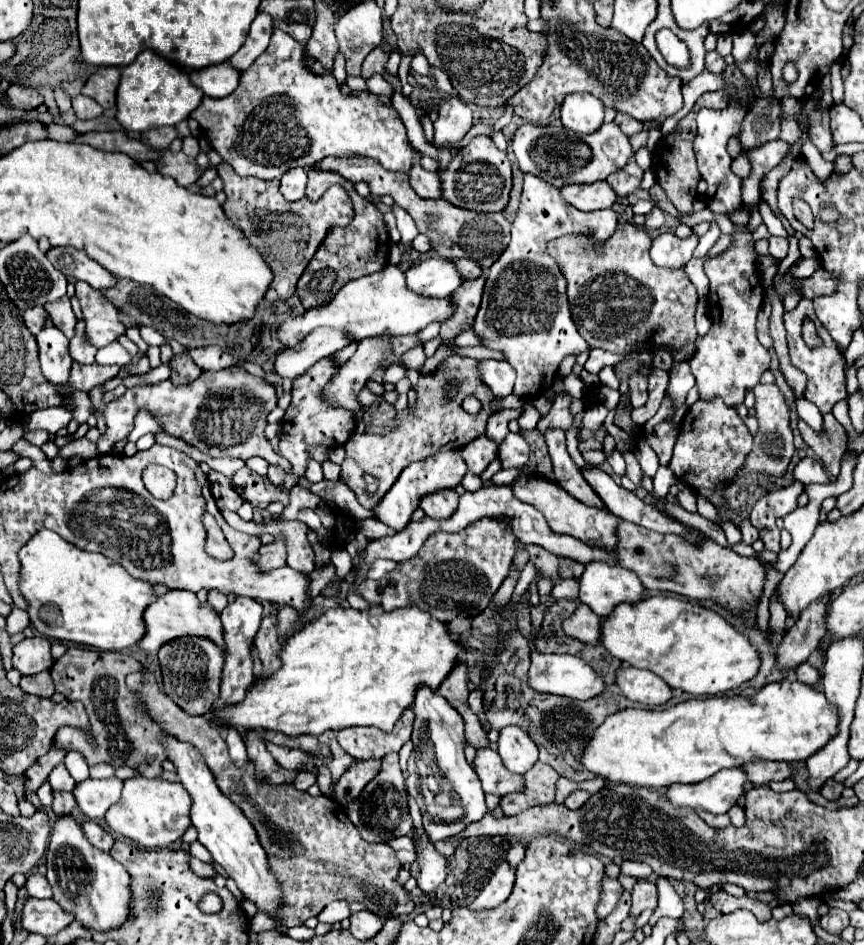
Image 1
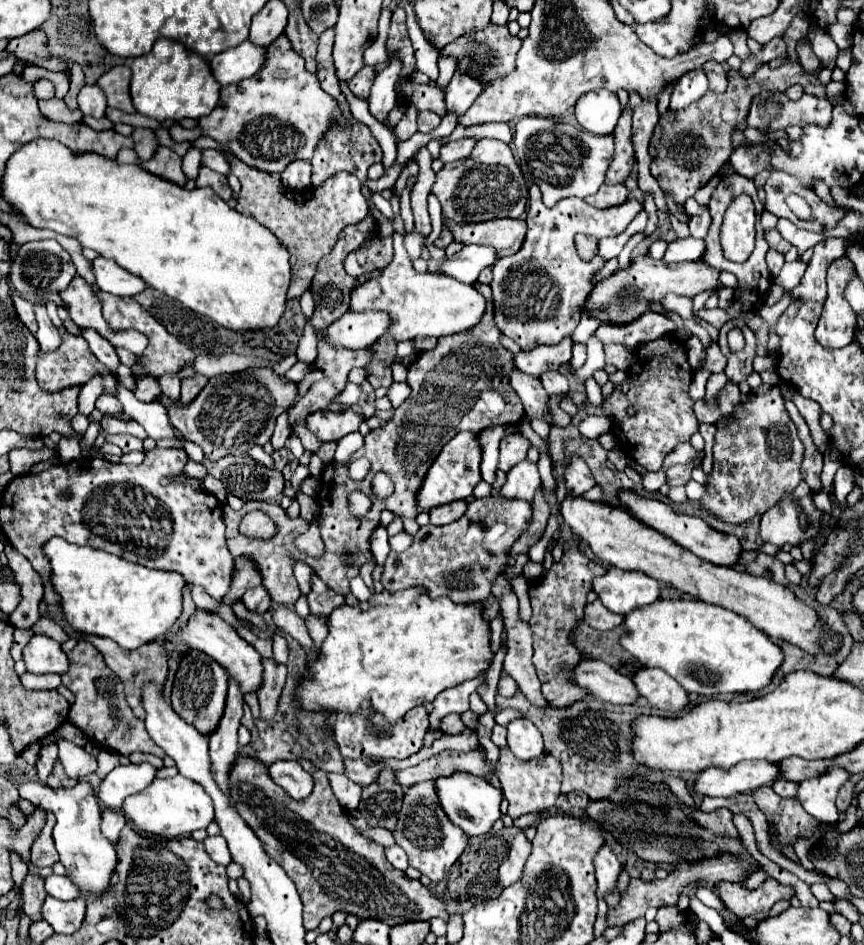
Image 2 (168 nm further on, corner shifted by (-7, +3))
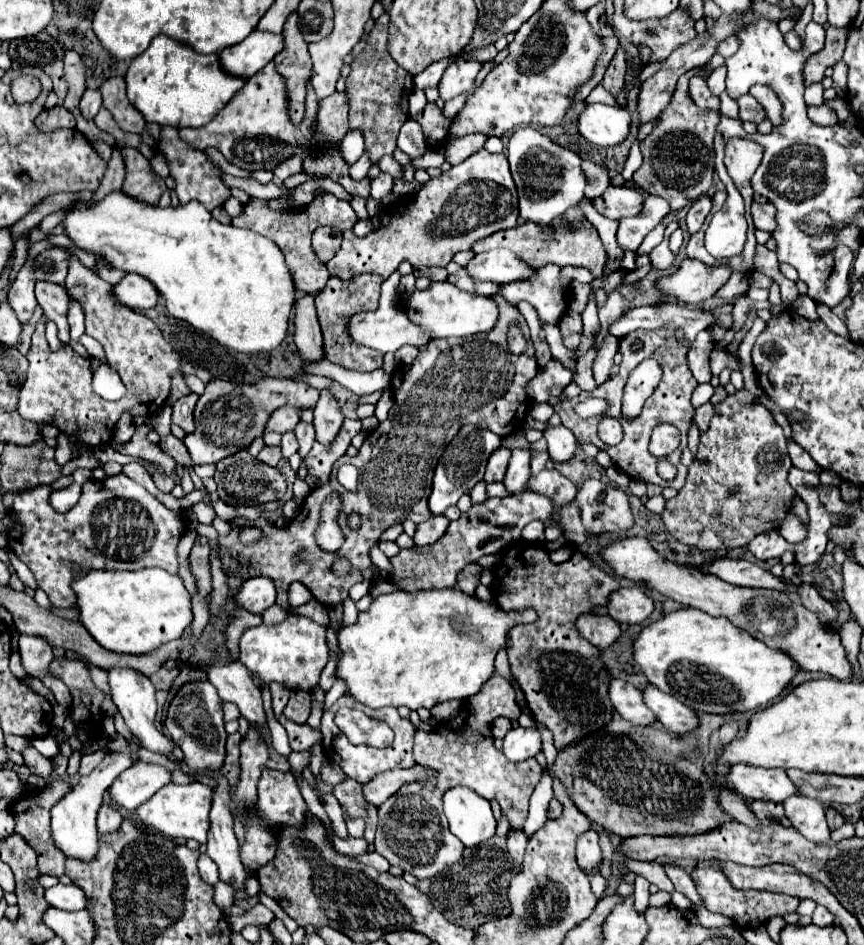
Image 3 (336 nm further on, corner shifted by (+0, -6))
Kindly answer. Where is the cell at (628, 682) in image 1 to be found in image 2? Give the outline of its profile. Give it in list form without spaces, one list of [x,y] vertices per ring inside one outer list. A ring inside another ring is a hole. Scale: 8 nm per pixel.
[[[639,668],[633,674],[633,682],[639,694],[659,710],[679,712],[689,702],[687,692],[681,688],[681,684],[661,668]]]

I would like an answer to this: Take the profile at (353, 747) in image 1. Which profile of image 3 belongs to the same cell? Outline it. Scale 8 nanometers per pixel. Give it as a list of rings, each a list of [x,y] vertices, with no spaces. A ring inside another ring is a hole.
[[[342,695],[328,711],[324,711],[324,715],[322,715],[322,729],[320,729],[320,731],[322,731],[322,735],[324,735],[322,745],[326,745],[326,755],[328,755],[328,759],[334,761],[334,763],[338,763],[338,767],[340,767],[348,777],[352,777],[352,779],[356,779],[356,781],[368,781],[368,779],[372,779],[374,775],[378,775],[378,773],[382,773],[382,771],[388,771],[388,769],[394,769],[394,767],[410,769],[410,767],[416,765],[416,761],[414,761],[414,757],[412,757],[414,727],[412,727],[412,723],[410,723],[408,719],[402,719],[394,707],[368,709],[366,705],[358,703],[358,701],[352,699],[350,695]],[[340,707],[352,707],[352,709],[360,709],[360,711],[370,711],[372,717],[386,721],[386,723],[392,727],[394,735],[396,735],[396,737],[394,737],[394,743],[392,743],[390,747],[386,747],[386,749],[374,749],[374,747],[358,747],[358,745],[352,745],[352,743],[346,739],[346,735],[344,735],[344,733],[336,727],[336,723],[334,723],[334,715],[336,715],[336,711],[338,711]]]

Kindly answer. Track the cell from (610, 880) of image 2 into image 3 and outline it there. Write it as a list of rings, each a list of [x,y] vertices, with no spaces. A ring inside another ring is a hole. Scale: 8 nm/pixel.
[[[588,829],[586,833],[582,833],[582,837],[578,837],[576,859],[578,859],[578,865],[590,873],[594,873],[594,869],[600,865],[602,851],[598,845],[596,829]]]

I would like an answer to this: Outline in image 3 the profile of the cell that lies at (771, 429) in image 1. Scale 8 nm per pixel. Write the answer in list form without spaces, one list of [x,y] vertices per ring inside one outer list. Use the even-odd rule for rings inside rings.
[[[736,391],[724,401],[714,405],[714,417],[710,429],[700,435],[700,445],[696,461],[688,469],[686,485],[678,491],[676,497],[666,501],[664,511],[660,513],[668,533],[690,547],[700,551],[720,551],[736,549],[748,545],[756,535],[778,529],[784,517],[792,509],[794,489],[790,487],[786,475],[792,467],[790,455],[786,451],[786,437],[782,429],[772,419],[770,411],[748,391]]]

